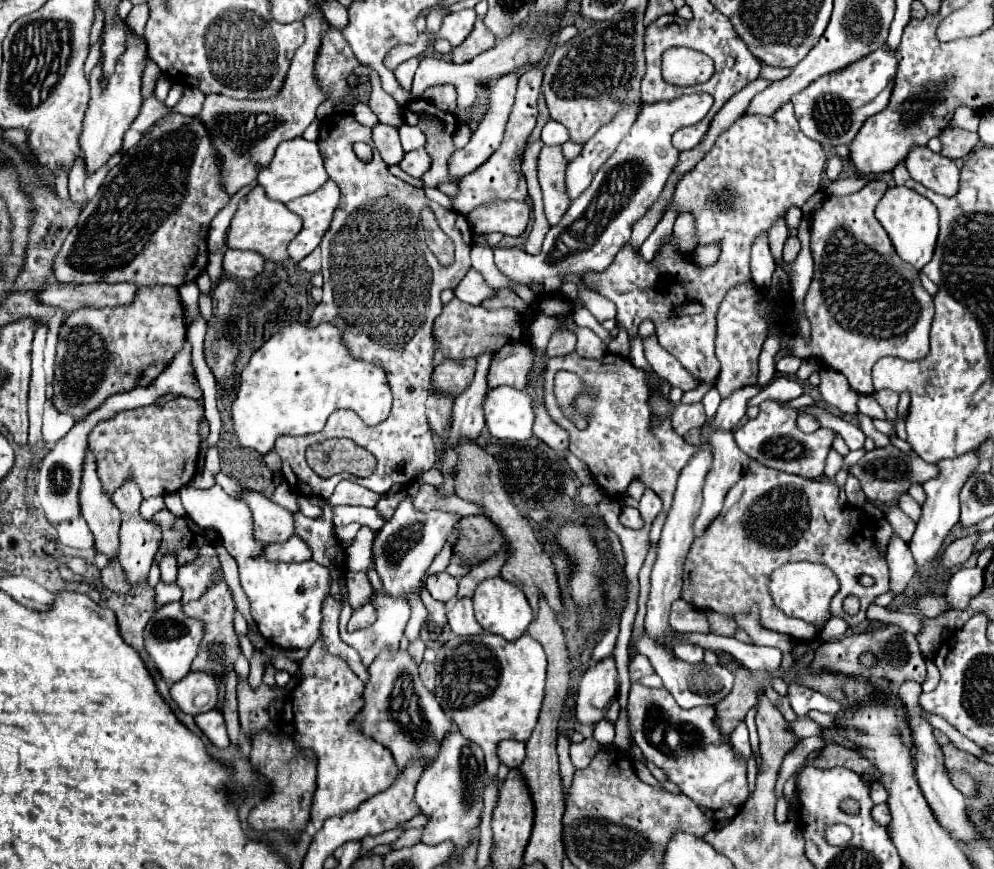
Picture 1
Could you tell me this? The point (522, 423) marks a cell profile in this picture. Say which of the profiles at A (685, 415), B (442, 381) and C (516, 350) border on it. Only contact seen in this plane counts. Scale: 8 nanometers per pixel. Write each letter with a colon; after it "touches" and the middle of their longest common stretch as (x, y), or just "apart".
A: apart
B: apart
C: touches (510, 386)

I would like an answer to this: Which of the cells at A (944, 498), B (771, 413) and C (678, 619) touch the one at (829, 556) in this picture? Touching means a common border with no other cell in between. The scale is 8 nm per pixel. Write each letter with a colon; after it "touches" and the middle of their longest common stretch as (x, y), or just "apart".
A: apart
B: touches (783, 471)
C: touches (692, 605)

